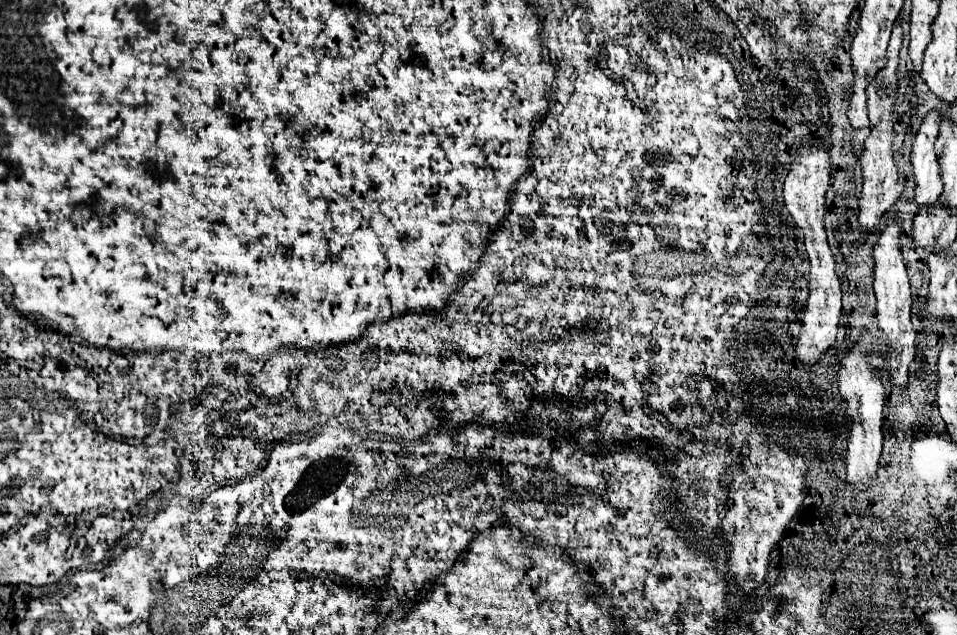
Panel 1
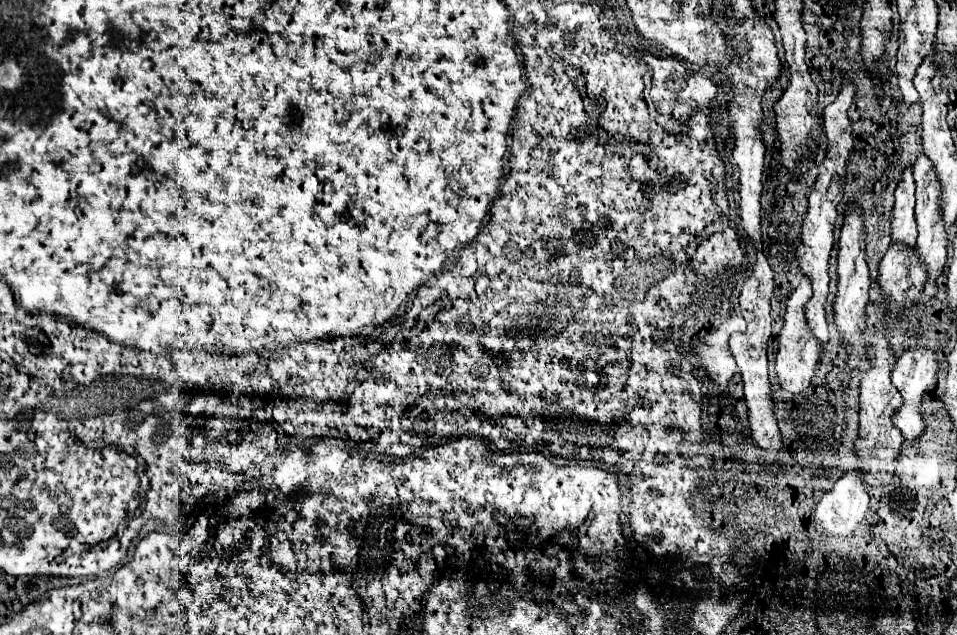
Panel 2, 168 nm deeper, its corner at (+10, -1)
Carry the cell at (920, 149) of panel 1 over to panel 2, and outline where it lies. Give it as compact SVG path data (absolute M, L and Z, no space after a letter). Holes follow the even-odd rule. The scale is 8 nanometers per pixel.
M904 170L902 180L894 192L894 208L892 208L892 224L890 236L894 244L904 244L908 248L916 246L916 218L914 218L914 178L912 170Z

